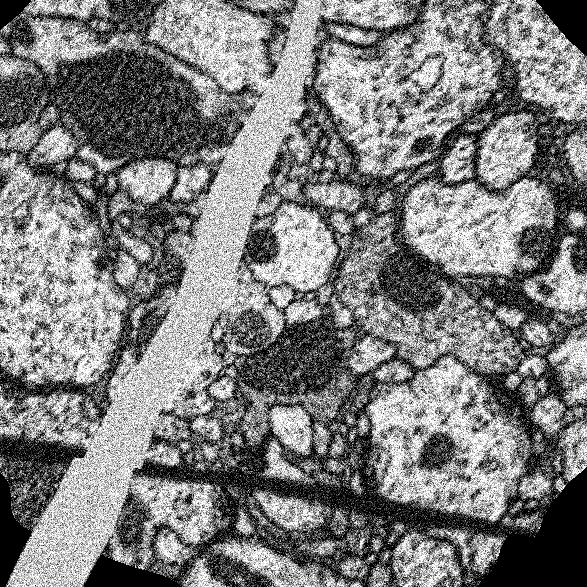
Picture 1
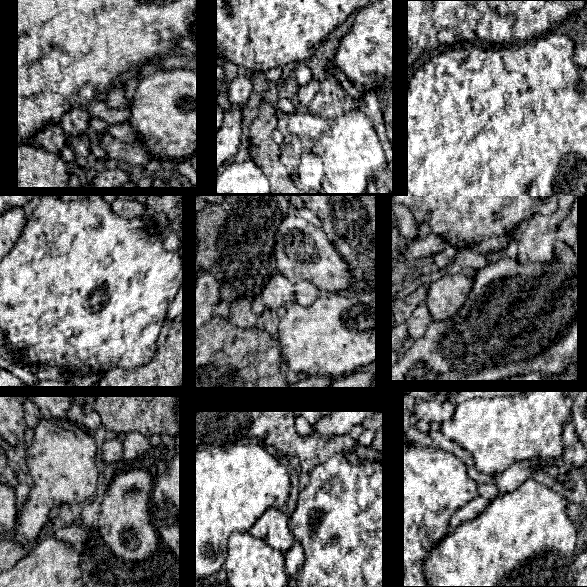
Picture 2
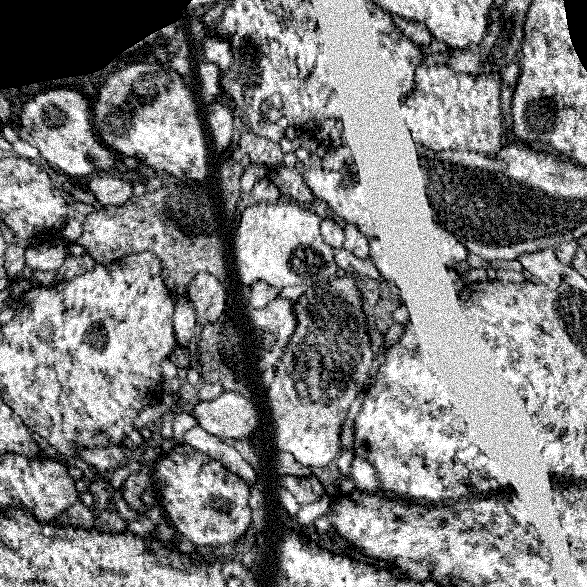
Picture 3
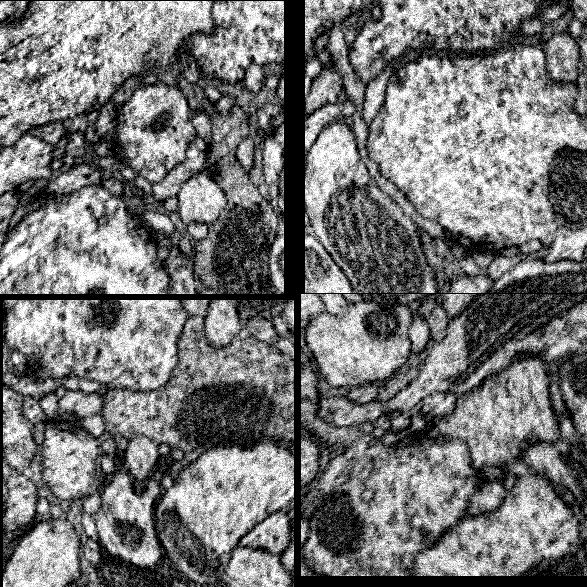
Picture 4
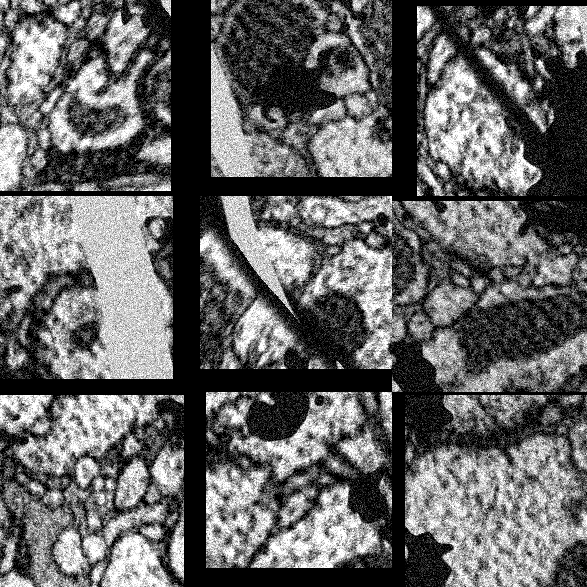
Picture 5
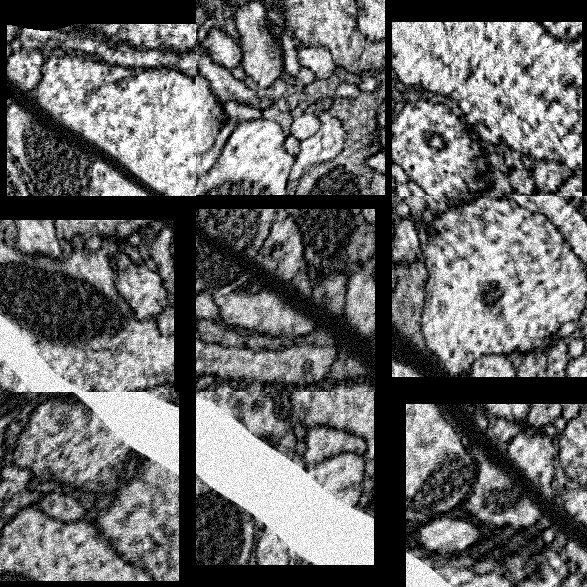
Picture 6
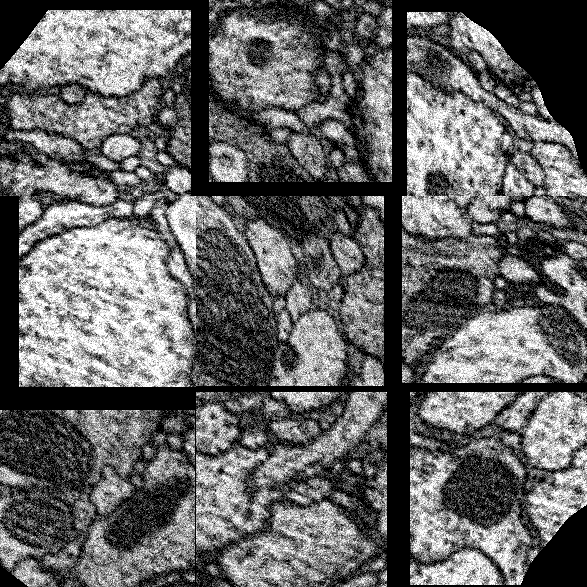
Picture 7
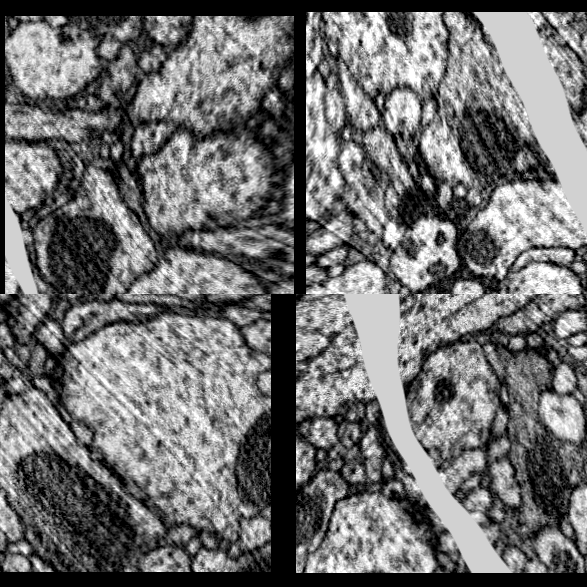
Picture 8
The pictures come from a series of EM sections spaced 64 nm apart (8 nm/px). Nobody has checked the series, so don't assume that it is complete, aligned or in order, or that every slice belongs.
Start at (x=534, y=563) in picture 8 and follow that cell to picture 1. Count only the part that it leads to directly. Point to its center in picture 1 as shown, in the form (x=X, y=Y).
(x=371, y=350)

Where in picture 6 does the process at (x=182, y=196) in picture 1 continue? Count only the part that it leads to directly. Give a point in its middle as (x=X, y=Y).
(x=168, y=322)

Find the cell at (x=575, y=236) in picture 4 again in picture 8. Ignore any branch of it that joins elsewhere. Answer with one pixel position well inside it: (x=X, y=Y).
(x=257, y=532)

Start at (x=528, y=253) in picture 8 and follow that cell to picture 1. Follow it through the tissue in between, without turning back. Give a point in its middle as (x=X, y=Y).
(x=457, y=166)

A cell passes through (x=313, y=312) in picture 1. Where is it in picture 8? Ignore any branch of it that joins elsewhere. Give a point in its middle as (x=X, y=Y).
(x=13, y=565)

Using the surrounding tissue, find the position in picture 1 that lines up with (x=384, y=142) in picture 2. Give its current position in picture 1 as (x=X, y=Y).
(x=116, y=363)

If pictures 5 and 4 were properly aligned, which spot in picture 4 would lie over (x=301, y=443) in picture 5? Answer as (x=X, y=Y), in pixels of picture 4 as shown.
(x=499, y=443)

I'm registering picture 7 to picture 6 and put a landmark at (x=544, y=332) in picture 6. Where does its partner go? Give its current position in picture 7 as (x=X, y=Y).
(x=495, y=159)

